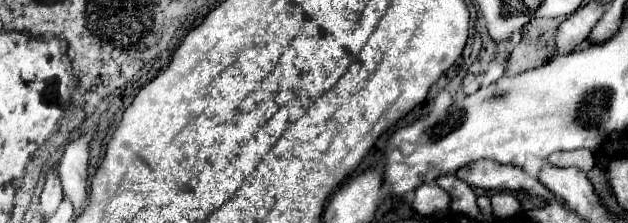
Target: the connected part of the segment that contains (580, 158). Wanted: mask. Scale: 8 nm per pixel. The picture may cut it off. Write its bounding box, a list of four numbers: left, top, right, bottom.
[547,150,591,170]

